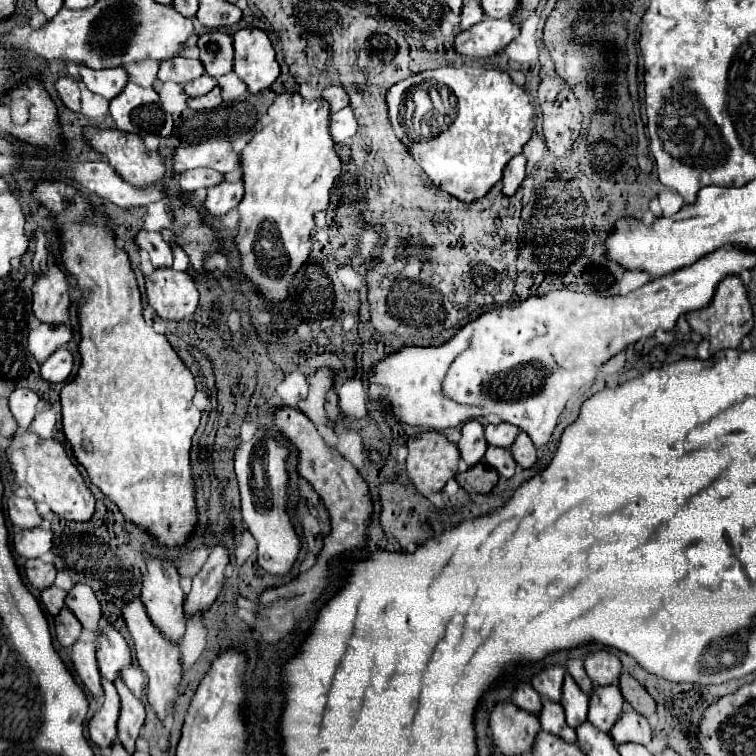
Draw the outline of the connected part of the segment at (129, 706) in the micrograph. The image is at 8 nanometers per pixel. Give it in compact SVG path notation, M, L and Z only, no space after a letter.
M121 678L115 680L115 688L121 698L121 716L119 716L119 736L117 740L123 744L123 748L133 754L135 752L135 740L139 738L139 730L145 722L145 706L143 702L131 694L131 690L125 686Z

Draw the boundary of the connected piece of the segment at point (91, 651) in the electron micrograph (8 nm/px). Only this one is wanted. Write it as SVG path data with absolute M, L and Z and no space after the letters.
M79 640L79 642L73 644L71 660L73 660L75 672L81 678L81 682L85 684L85 688L93 696L101 696L103 686L101 686L101 674L99 674L95 652L97 652L97 646L93 642L81 642Z

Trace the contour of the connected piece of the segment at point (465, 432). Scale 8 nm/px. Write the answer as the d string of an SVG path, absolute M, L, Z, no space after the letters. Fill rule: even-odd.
M469 420L461 430L459 440L459 452L467 466L475 466L483 460L483 454L487 450L487 440L483 434L483 426L477 420Z

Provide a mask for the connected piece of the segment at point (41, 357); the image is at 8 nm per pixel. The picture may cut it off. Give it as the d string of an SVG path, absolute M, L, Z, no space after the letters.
M39 324L29 334L29 350L37 362L45 362L57 348L65 346L73 338L73 328L67 324L49 326Z

